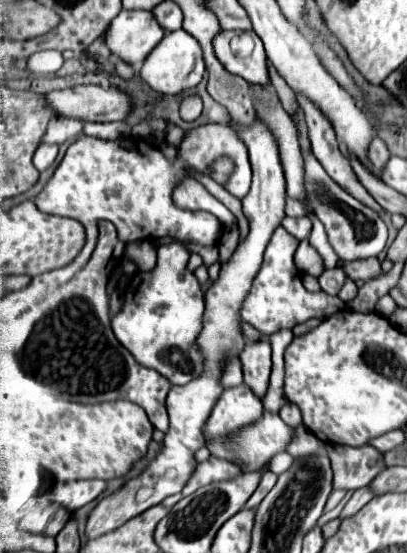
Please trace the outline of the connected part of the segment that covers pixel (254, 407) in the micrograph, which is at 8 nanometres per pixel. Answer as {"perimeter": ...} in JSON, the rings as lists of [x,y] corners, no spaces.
{"perimeter":[[[239,385],[235,389],[225,389],[203,427],[205,443],[229,437],[235,431],[257,423],[261,415],[263,403],[249,391],[249,387]]]}

